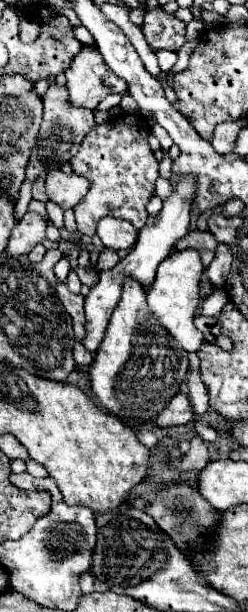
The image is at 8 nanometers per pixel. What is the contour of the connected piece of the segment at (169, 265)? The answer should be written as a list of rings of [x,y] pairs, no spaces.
[[[194,248],[176,250],[166,260],[162,260],[162,264],[158,266],[154,284],[148,290],[150,310],[160,320],[160,324],[170,332],[170,336],[182,344],[182,348],[186,352],[198,352],[198,348],[202,348],[202,344],[204,344],[202,332],[194,326],[196,306],[200,300],[202,272],[204,272],[204,266],[202,266],[198,250],[194,250]]]

